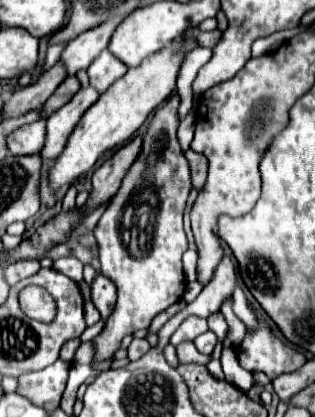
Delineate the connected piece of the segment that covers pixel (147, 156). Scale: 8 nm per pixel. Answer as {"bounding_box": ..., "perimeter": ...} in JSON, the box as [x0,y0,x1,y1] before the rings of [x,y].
{"bounding_box":[93,96,191,364],"perimeter":[[[173,96],[155,112],[145,132],[141,154],[123,178],[119,192],[111,198],[95,228],[101,274],[115,282],[119,298],[111,316],[107,318],[105,330],[93,340],[93,364],[111,358],[127,334],[149,328],[151,320],[159,312],[181,300],[187,286],[181,256],[187,250],[183,212],[191,192],[191,176],[187,160],[177,142],[177,106],[179,96]]]}

